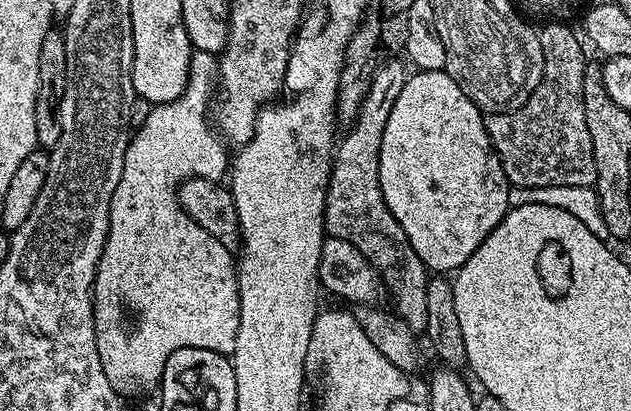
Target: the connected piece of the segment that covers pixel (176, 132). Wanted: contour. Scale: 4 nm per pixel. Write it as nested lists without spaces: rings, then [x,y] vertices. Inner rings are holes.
[[[193,50],[190,57],[190,69],[188,70],[188,84],[178,97],[169,103],[157,103],[152,111],[144,119],[140,128],[137,126],[131,132],[126,157],[122,165],[122,177],[118,177],[118,185],[114,189],[114,197],[110,197],[110,217],[108,218],[108,236],[102,249],[102,257],[98,261],[98,269],[92,286],[92,312],[96,318],[96,344],[98,345],[98,361],[102,361],[102,369],[106,373],[106,381],[121,395],[136,395],[139,391],[148,391],[159,388],[160,378],[164,372],[166,361],[170,353],[174,353],[183,347],[197,347],[198,349],[210,349],[219,355],[231,356],[236,347],[238,337],[238,321],[240,320],[240,302],[238,301],[238,281],[236,280],[236,259],[233,252],[226,249],[202,225],[198,225],[180,207],[178,188],[185,179],[215,179],[223,180],[230,171],[230,155],[224,152],[225,144],[219,134],[214,130],[210,122],[210,104],[214,99],[214,88],[218,83],[218,59],[217,56],[205,51]]]

